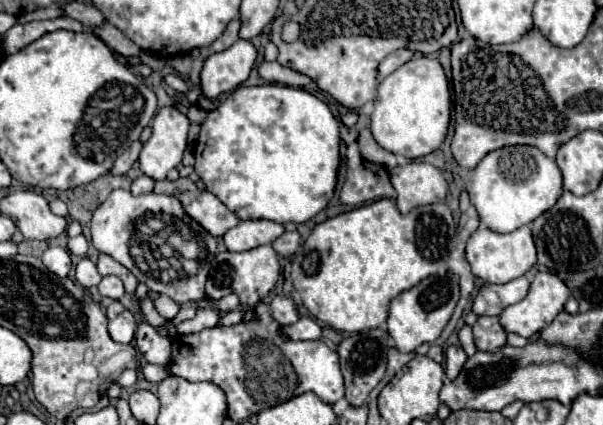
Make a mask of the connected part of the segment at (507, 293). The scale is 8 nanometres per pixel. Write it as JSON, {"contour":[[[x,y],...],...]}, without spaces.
{"contour":[[[517,277],[505,285],[483,285],[473,299],[471,311],[475,315],[499,315],[505,307],[519,303],[529,291],[529,279]]]}

